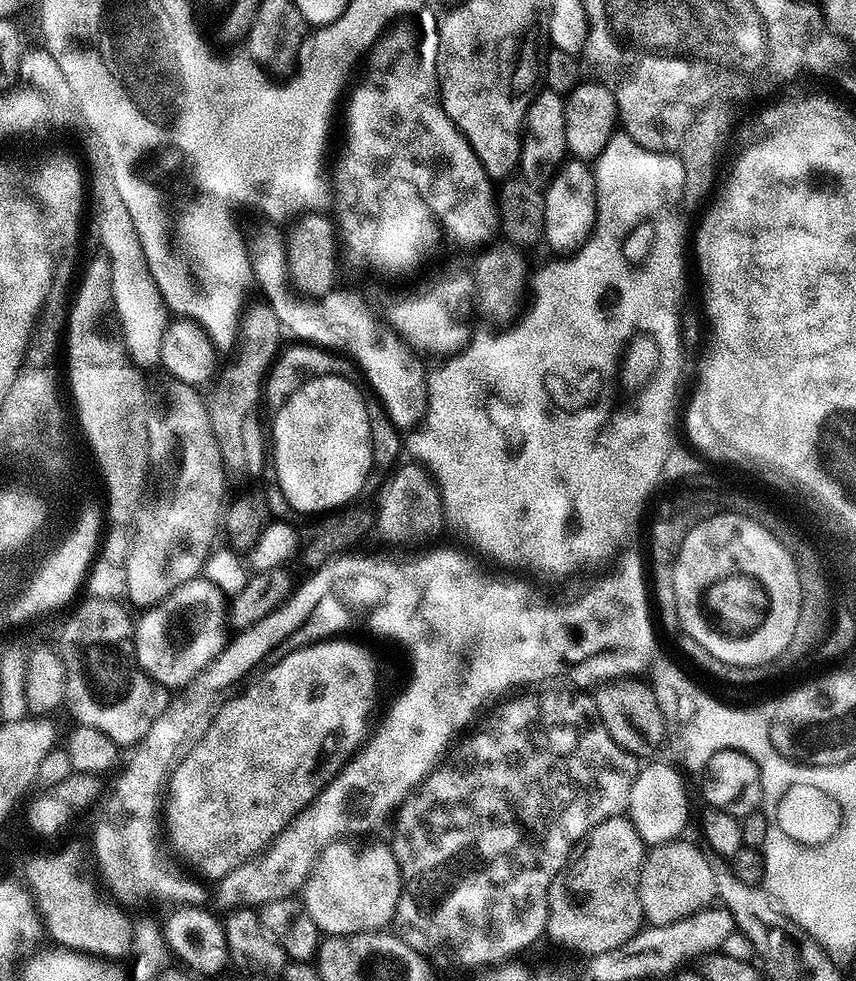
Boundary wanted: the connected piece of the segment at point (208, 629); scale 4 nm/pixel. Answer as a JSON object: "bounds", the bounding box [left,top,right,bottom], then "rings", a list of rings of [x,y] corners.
{"bounds":[135,588,226,690],"rings":[[[184,588],[184,592],[173,590],[176,596],[170,594],[172,600],[165,598],[168,604],[160,601],[160,612],[148,608],[152,616],[144,612],[148,620],[156,620],[156,628],[160,628],[160,648],[152,648],[152,652],[144,652],[140,648],[140,656],[135,659],[139,671],[147,676],[153,684],[169,690],[179,690],[186,687],[210,661],[217,656],[226,643],[222,628],[226,626],[226,596],[217,588]]]}

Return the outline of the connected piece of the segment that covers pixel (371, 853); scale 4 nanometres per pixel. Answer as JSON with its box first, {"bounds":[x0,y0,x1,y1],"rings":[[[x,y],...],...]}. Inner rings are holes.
{"bounds":[304,838,400,936],"rings":[[[341,838],[325,846],[304,884],[304,909],[310,918],[314,918],[321,933],[353,936],[359,932],[384,930],[392,924],[400,893],[400,871],[396,859],[387,843],[360,843],[364,842]]]}

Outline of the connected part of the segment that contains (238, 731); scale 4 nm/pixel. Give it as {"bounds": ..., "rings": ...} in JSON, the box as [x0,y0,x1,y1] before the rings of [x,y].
{"bounds":[166,638,374,882],"rings":[[[329,638],[306,644],[281,655],[276,663],[267,665],[259,673],[260,680],[253,679],[247,687],[237,691],[232,699],[227,700],[219,708],[216,717],[212,719],[212,725],[206,730],[206,734],[187,749],[173,767],[166,785],[166,836],[167,839],[168,836],[172,839],[173,846],[171,845],[171,847],[174,849],[175,855],[189,869],[199,873],[205,881],[218,882],[223,876],[230,874],[230,870],[234,870],[234,866],[242,866],[242,862],[263,852],[271,844],[272,839],[278,834],[282,834],[282,830],[286,830],[288,823],[324,789],[324,786],[338,776],[339,772],[360,752],[368,740],[374,668],[372,660],[369,660],[369,655],[373,649],[369,645],[359,644],[356,640],[342,639],[344,638]]]}

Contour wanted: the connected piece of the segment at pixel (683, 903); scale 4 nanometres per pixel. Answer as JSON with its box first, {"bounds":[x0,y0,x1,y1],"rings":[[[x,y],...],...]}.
{"bounds":[640,838,717,926],"rings":[[[677,838],[647,849],[640,871],[640,901],[649,925],[666,926],[695,912],[701,912],[717,899],[716,869],[688,838]]]}

